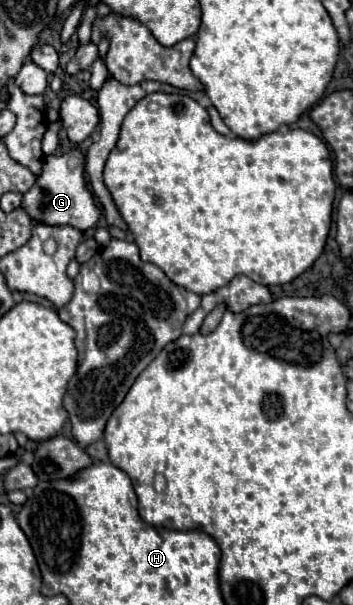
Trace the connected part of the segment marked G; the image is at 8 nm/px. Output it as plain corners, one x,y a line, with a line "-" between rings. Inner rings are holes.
73,149
63,155
47,155
35,185
27,193
23,193
21,207
33,221
43,225
71,225
79,231
95,227
95,223
101,217
101,209
93,193
87,189
83,171
85,171
85,155
79,149

